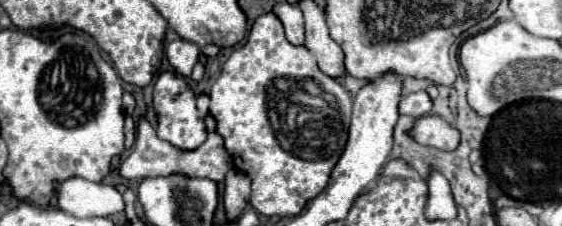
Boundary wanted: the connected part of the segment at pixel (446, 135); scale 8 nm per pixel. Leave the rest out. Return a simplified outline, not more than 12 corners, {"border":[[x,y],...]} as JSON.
{"border":[[438,116],[420,118],[412,130],[416,142],[454,150],[458,130]]}

